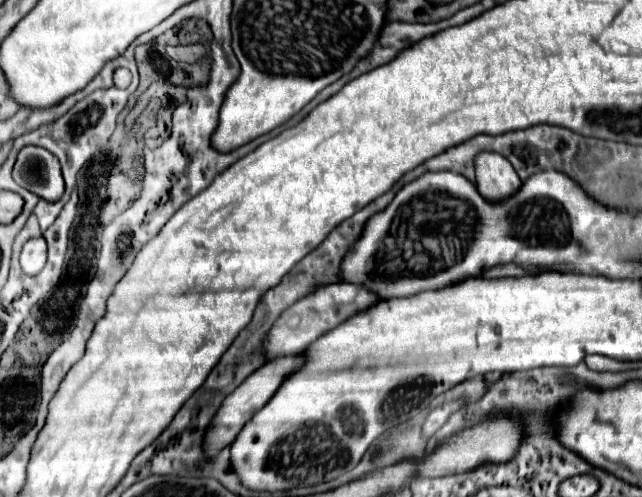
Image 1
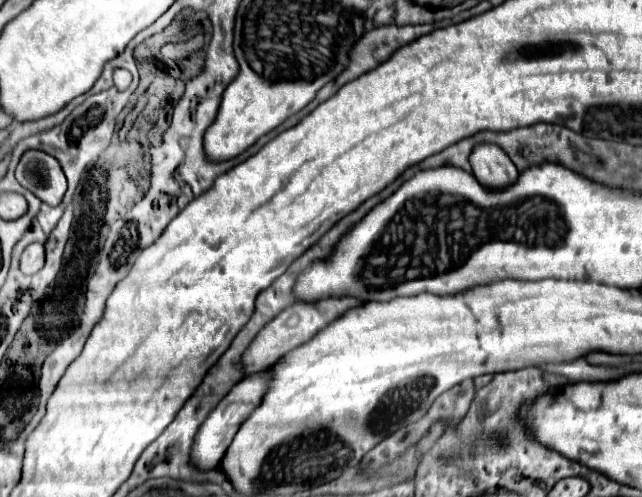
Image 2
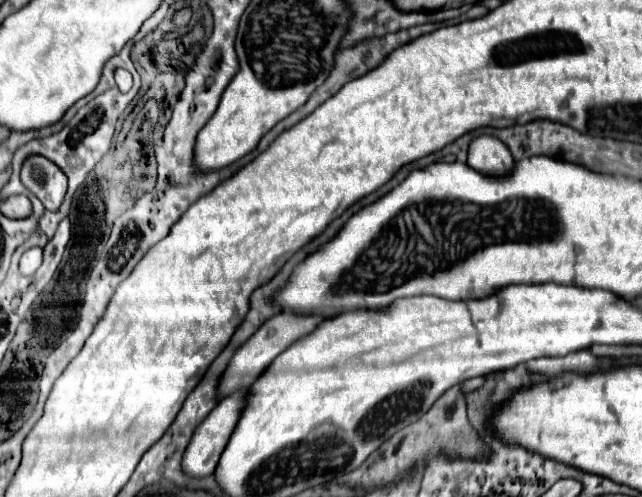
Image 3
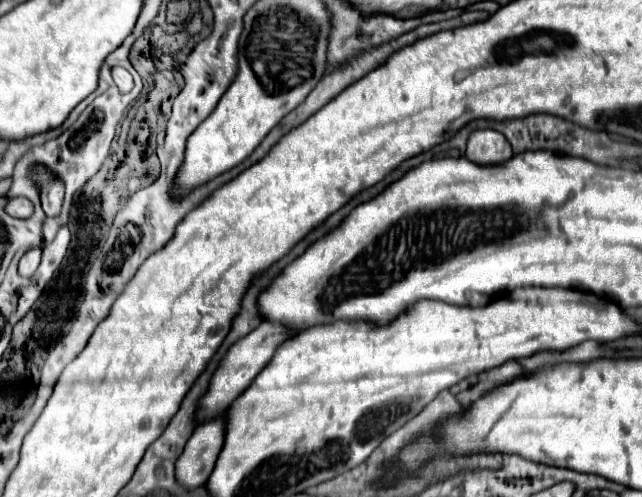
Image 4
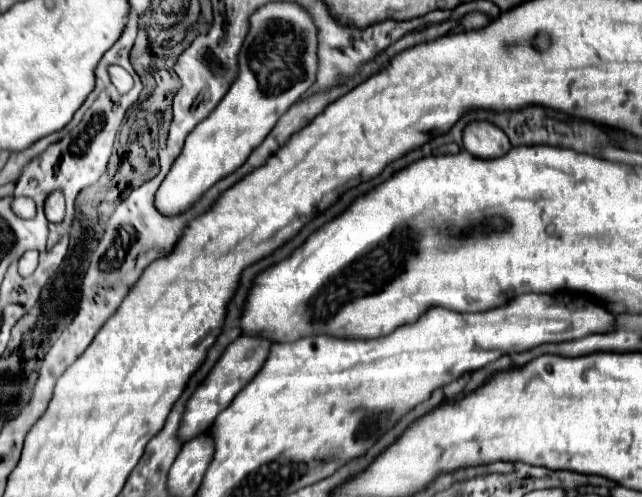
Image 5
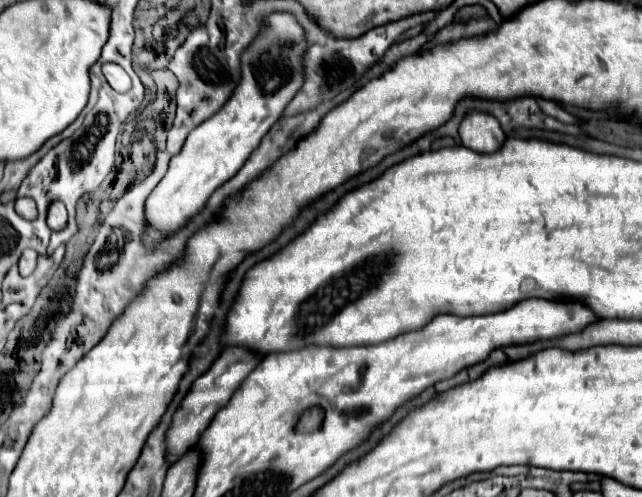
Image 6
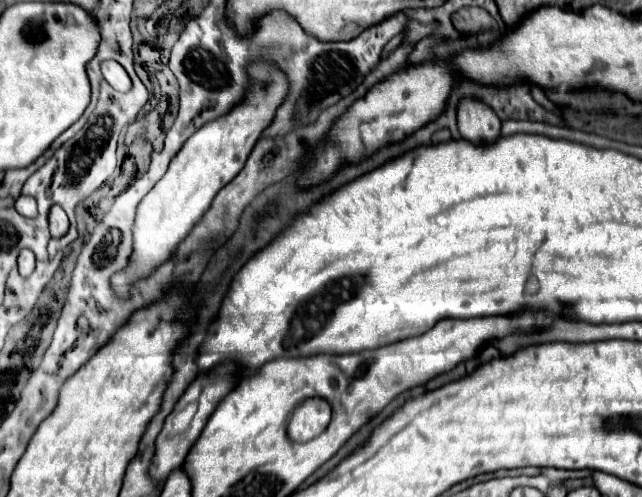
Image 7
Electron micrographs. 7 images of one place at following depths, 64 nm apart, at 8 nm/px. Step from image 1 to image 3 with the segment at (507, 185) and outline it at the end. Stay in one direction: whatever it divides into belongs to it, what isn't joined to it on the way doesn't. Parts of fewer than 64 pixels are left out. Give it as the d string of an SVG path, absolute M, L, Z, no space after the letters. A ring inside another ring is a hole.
M484 134L472 140L468 150L468 166L484 176L506 176L512 172L514 160L500 140Z

